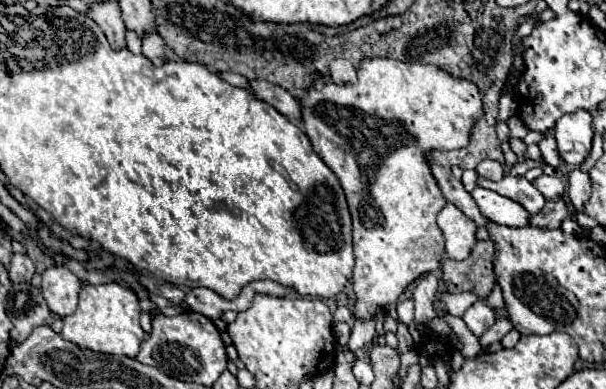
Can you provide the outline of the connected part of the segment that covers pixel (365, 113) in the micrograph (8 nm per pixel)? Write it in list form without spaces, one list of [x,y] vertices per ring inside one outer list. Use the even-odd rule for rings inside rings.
[[[363,58],[357,68],[357,82],[335,84],[325,80],[319,88],[315,78],[299,102],[305,134],[317,156],[339,178],[353,216],[353,288],[357,296],[353,314],[359,320],[371,320],[377,310],[397,304],[403,290],[421,274],[441,266],[445,244],[435,218],[445,206],[445,198],[429,172],[429,154],[433,150],[459,150],[469,144],[473,126],[483,116],[483,94],[475,82],[457,78],[433,64]]]

